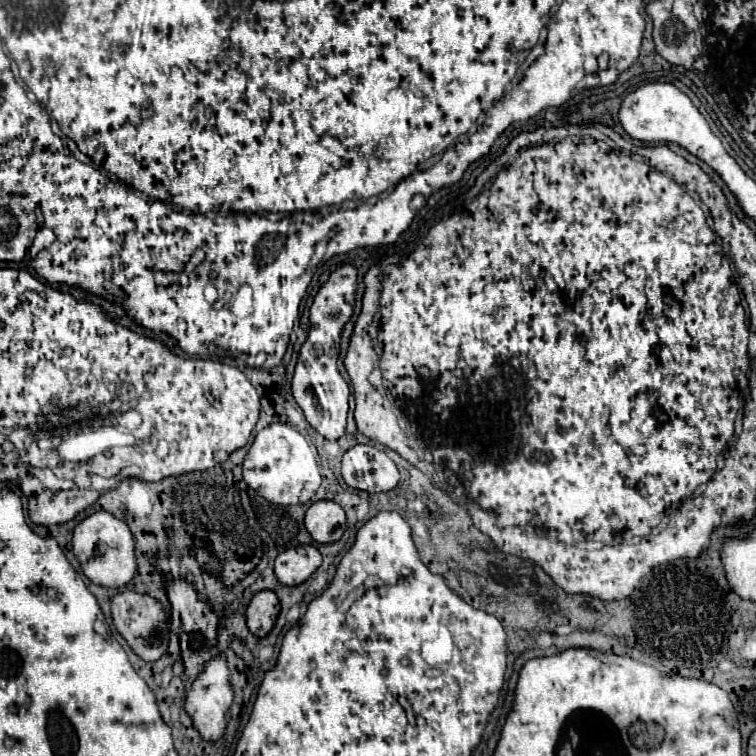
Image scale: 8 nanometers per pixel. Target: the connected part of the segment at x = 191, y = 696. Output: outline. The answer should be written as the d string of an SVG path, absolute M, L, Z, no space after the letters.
M219 655L205 665L203 673L191 685L191 689L187 693L187 701L185 701L185 709L191 715L193 725L199 729L203 739L217 741L223 735L223 731L225 731L225 713L227 713L231 701L233 701L233 691L231 691L231 683L229 683L229 669L227 669L225 657Z

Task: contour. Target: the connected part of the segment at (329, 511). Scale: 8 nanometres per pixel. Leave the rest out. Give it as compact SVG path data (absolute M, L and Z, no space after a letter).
M315 501L305 513L305 529L317 543L333 543L347 529L345 511L335 501Z

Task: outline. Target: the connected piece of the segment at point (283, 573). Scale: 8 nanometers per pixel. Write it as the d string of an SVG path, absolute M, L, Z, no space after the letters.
M299 545L291 547L277 555L275 559L275 575L283 585L299 585L307 581L317 567L321 565L323 557L313 545Z

